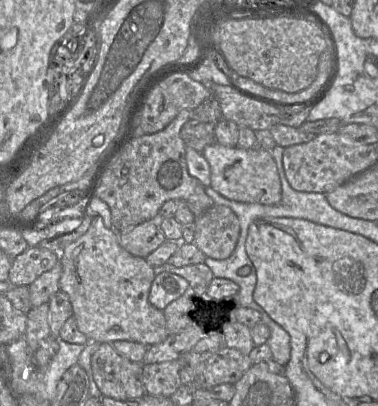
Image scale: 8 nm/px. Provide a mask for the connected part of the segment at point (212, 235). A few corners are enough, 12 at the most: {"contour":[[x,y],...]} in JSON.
{"contour":[[214,204],[193,224],[193,243],[206,257],[232,255],[240,222]]}

